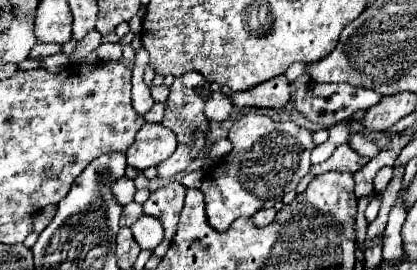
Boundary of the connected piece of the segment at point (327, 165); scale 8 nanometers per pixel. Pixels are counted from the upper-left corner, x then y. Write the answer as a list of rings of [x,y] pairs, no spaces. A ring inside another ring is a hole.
[[[342,144],[342,146],[338,146],[338,148],[334,150],[334,154],[332,154],[326,162],[322,162],[322,164],[312,164],[310,174],[318,176],[318,174],[328,172],[328,170],[355,173],[368,162],[368,158],[362,158],[358,152],[350,150],[348,144]]]

